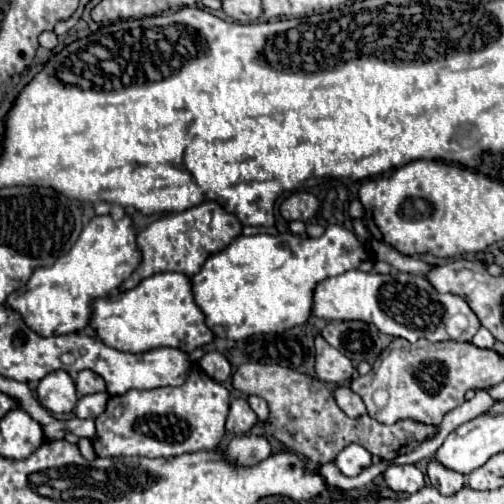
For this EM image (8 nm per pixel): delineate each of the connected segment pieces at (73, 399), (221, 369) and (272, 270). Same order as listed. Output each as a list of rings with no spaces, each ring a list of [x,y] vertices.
[[[65,370],[49,372],[37,386],[39,402],[53,414],[69,414],[77,404],[77,390],[73,378]]]
[[[207,352],[201,358],[199,368],[209,378],[213,378],[215,382],[223,382],[223,380],[227,380],[231,376],[231,364],[229,364],[229,360],[223,354],[219,354],[219,352]]]
[[[329,226],[323,236],[309,238],[299,234],[255,234],[255,236],[239,236],[225,250],[211,254],[201,270],[191,276],[193,300],[205,316],[205,324],[219,338],[243,340],[255,334],[279,334],[293,326],[307,322],[311,316],[311,288],[319,280],[329,276],[343,274],[347,270],[363,270],[371,272],[373,256],[367,248],[357,240],[357,236],[343,226]]]

